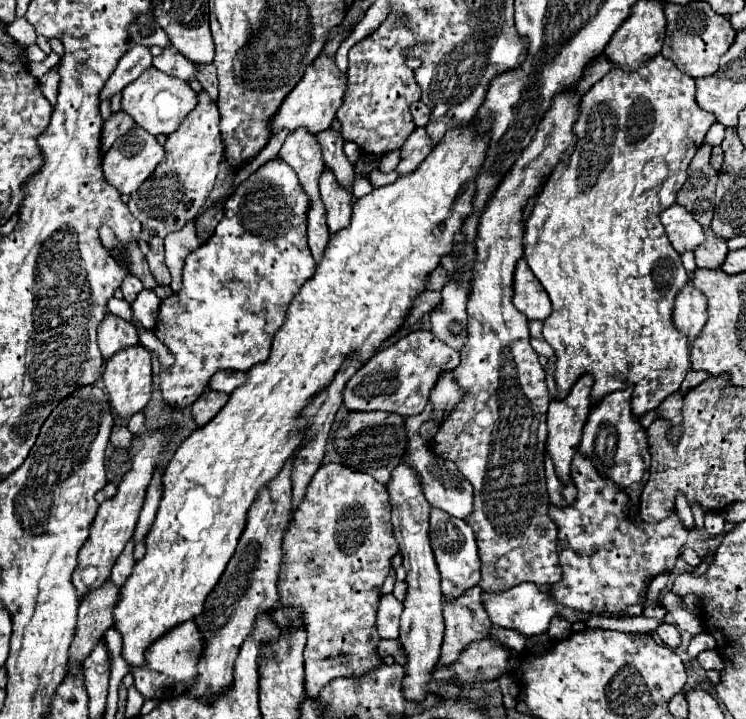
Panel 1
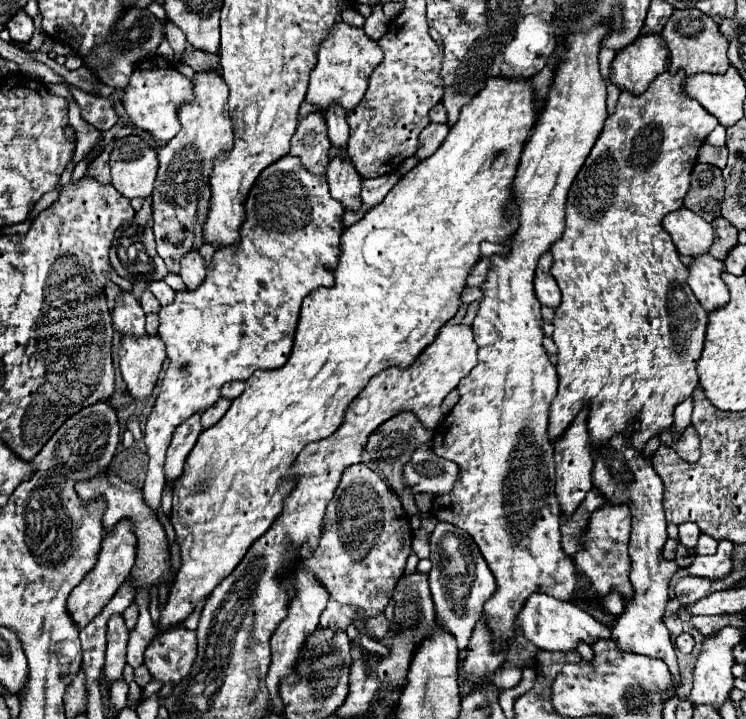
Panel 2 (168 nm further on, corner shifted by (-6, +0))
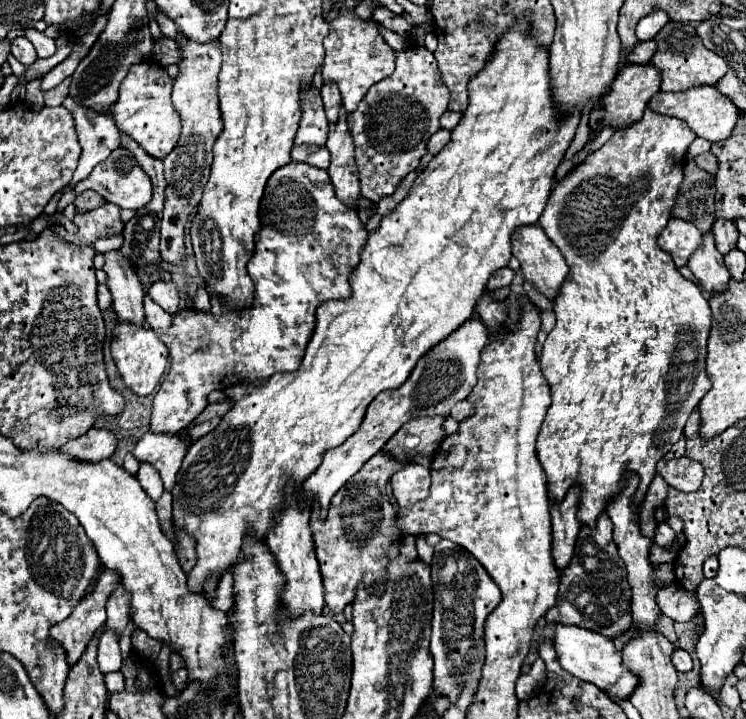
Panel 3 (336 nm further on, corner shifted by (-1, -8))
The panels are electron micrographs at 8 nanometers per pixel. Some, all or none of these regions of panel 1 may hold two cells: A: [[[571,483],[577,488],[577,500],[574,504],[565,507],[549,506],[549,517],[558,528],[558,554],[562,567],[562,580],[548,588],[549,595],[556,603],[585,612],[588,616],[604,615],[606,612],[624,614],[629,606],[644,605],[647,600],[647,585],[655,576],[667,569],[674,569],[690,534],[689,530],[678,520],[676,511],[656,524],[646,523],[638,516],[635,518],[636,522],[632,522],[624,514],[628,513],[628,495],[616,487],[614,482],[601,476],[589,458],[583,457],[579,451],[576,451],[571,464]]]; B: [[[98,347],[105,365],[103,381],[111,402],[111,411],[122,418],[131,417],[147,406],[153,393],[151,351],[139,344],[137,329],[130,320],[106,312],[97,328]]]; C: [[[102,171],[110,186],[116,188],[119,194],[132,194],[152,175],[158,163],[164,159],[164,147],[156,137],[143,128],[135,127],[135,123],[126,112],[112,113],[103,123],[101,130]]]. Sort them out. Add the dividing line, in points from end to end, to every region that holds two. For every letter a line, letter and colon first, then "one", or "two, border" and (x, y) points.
A: one
B: two, border (138, 343), (122, 347), (105, 361)
C: two, border (134, 127), (120, 135), (102, 156)

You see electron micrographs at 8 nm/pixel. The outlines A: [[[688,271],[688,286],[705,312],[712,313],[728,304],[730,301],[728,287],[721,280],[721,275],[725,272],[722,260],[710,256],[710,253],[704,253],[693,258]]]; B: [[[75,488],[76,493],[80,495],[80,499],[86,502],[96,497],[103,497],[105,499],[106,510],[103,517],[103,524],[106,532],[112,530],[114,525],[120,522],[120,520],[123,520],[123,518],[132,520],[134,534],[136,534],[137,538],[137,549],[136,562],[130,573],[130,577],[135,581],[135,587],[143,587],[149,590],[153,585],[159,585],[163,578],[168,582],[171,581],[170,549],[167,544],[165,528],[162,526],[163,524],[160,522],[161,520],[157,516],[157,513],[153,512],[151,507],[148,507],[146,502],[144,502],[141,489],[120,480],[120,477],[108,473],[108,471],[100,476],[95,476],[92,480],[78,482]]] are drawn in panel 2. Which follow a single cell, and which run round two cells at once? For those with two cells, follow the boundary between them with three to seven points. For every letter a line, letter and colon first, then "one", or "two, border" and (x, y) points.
A: one
B: one

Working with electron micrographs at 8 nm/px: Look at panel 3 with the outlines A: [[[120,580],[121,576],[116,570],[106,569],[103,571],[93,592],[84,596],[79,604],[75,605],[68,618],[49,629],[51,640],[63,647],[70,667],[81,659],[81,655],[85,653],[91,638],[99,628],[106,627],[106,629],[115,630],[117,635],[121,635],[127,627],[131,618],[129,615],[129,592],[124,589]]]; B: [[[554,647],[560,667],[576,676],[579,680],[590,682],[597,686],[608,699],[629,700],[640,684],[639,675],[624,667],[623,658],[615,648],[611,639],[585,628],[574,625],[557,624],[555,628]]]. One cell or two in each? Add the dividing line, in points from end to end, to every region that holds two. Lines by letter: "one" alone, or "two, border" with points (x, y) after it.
A: two, border (119, 582), (108, 596), (105, 604), (106, 619), (103, 624), (104, 626)
B: one

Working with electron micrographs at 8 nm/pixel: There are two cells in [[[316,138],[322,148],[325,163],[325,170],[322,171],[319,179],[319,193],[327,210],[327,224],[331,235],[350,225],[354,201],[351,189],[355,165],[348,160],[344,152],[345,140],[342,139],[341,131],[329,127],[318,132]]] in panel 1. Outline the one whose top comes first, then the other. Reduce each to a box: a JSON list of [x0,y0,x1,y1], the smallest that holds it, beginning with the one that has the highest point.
[[316,127,355,190],[319,167,353,235]]

